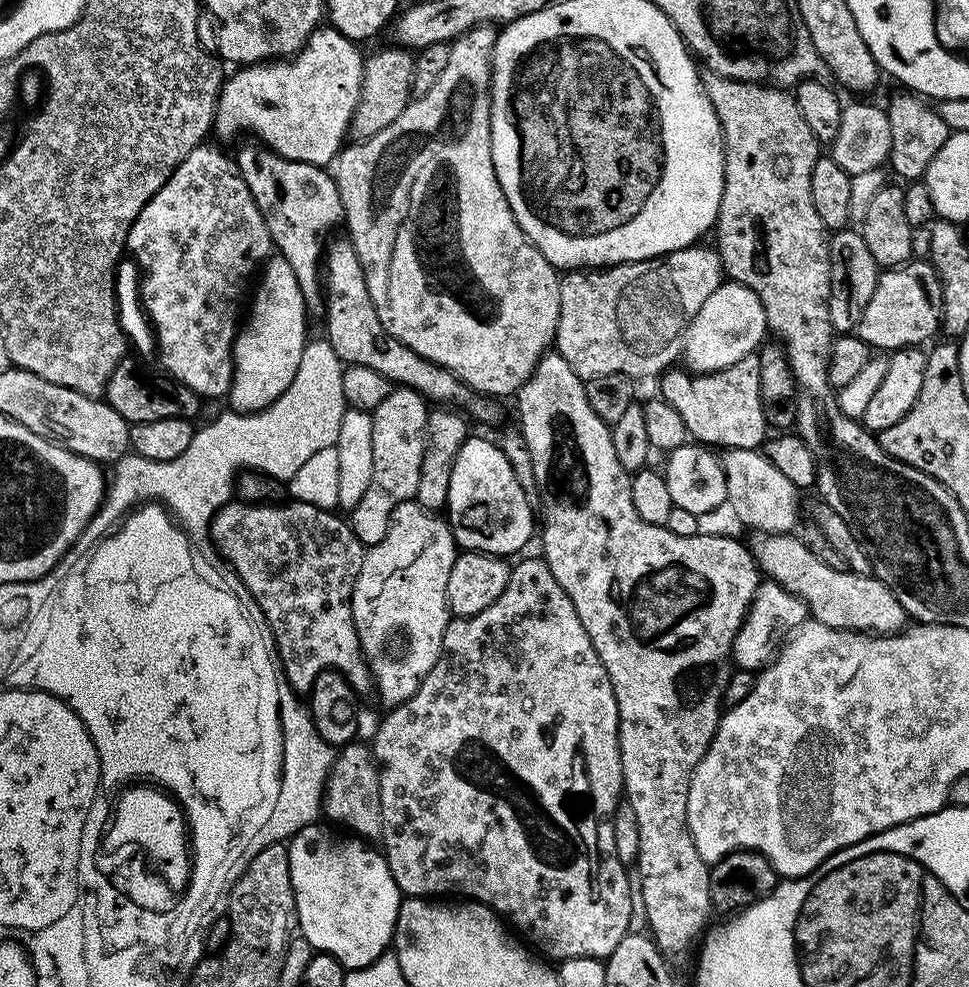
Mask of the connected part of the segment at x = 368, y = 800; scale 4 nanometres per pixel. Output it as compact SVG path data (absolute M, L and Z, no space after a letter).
M353 742L345 744L336 752L336 760L328 775L324 787L325 817L333 820L333 825L341 824L341 829L355 834L360 838L379 837L382 830L380 817L380 795L378 794L378 774L376 773L376 759L372 756L372 749L367 743Z

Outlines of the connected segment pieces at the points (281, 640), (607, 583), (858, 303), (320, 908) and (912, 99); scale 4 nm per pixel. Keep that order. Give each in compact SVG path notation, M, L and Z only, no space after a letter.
M295 499L291 502L229 502L223 504L212 519L211 545L261 607L275 640L284 677L297 694L311 692L314 678L329 670L342 673L357 690L371 689L374 684L352 617L352 591L362 570L366 545L356 537L351 523L334 513Z
M555 350L545 352L543 358L536 363L536 368L532 372L531 378L520 387L518 395L515 397L514 403L520 411L520 421L518 427L524 433L526 438L526 446L530 450L530 458L534 458L534 478L536 485L540 491L540 499L538 508L544 511L544 552L542 558L550 566L550 574L554 574L554 579L558 581L558 586L562 586L562 590L566 590L566 594L570 598L570 602L574 602L574 610L578 610L578 618L582 618L582 626L586 626L586 634L590 634L590 642L594 642L594 650L598 650L598 658L602 662L602 666L606 666L606 674L610 674L610 686L614 686L614 698L618 702L618 718L620 719L620 729L618 730L618 742L620 743L620 761L622 762L622 778L624 779L623 795L630 802L630 806L634 806L634 815L638 818L638 858L634 865L634 876L638 881L638 904L644 907L644 916L648 919L647 931L650 933L657 946L665 957L673 958L679 952L688 952L697 947L701 943L702 937L705 935L706 929L709 927L708 915L713 915L714 909L712 906L712 895L710 894L710 874L708 873L709 865L698 854L698 846L694 846L694 838L688 829L688 795L690 794L690 782L694 770L698 766L698 762L702 762L702 758L706 754L706 750L710 746L710 742L714 738L717 726L720 725L722 709L725 707L724 695L726 694L726 686L730 682L734 671L734 661L732 658L732 643L738 634L738 630L744 621L744 615L748 612L748 607L752 604L754 594L758 590L758 586L762 582L762 573L756 565L756 559L752 557L752 551L748 549L747 543L743 539L735 540L732 536L704 536L705 534L697 534L694 536L683 536L682 534L674 534L667 526L663 524L651 524L650 522L642 522L642 518L638 518L638 510L634 510L634 498L630 498L630 482L631 475L618 462L618 458L614 454L614 442L612 441L612 429L609 425L602 422L602 418L598 418L598 414L594 414L594 410L590 410L590 402L586 402L586 390L584 389L584 381L581 380L578 374L574 374L574 370L570 366L570 362L566 362L566 358L562 358L562 354Z
M859 230L833 231L828 242L828 257L832 267L828 299L832 331L836 334L852 334L855 333L862 313L874 294L874 286L878 282L881 269L874 262L874 254L870 254Z
M317 822L306 826L287 845L298 932L308 939L312 950L333 956L345 969L365 968L389 951L393 943L402 893L394 882L394 874L387 860L377 849L375 852L374 849L367 848L363 839L353 838L348 834L335 836L331 827L323 828L322 825L323 823Z
M900 90L886 104L886 111L890 118L890 154L887 167L893 168L901 176L901 181L923 181L934 154L938 154L942 146L946 146L946 138L950 134L946 122L942 122L939 111L927 99L911 90Z

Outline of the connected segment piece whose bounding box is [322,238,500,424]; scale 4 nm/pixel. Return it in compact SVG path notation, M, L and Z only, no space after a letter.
M333 239L327 245L326 255L322 260L322 284L326 289L326 317L328 316L326 339L330 346L334 346L334 354L338 354L338 358L345 365L370 366L370 370L386 374L386 378L393 385L413 388L433 405L455 406L457 409L466 410L473 421L498 423L500 408L493 397L474 394L453 372L414 354L410 346L398 342L398 338L394 338L385 330L382 322L378 322L374 302L370 302L370 294L366 290L366 278L358 254L351 239L343 239Z

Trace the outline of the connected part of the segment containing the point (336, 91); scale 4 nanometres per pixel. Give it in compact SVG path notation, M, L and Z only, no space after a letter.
M321 26L291 58L237 67L220 90L215 135L228 140L239 132L253 132L259 143L280 156L331 165L345 147L362 90L365 57L356 48L357 41L347 40L337 28Z

